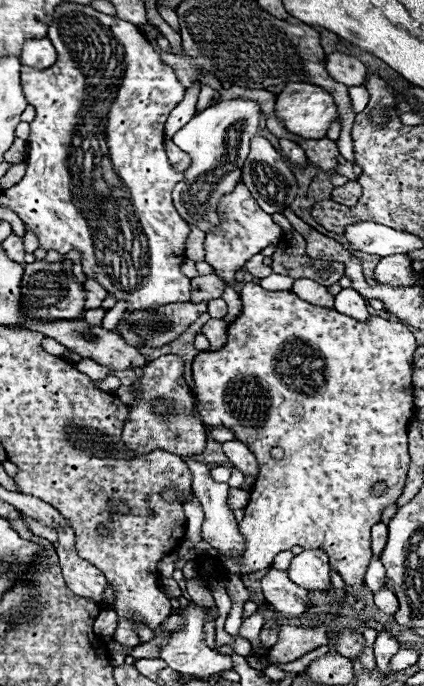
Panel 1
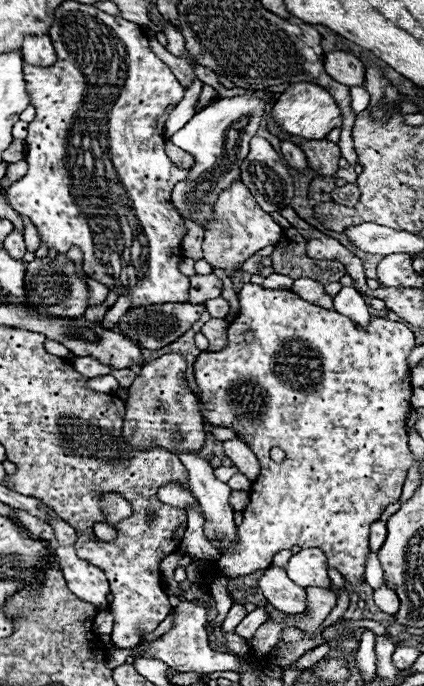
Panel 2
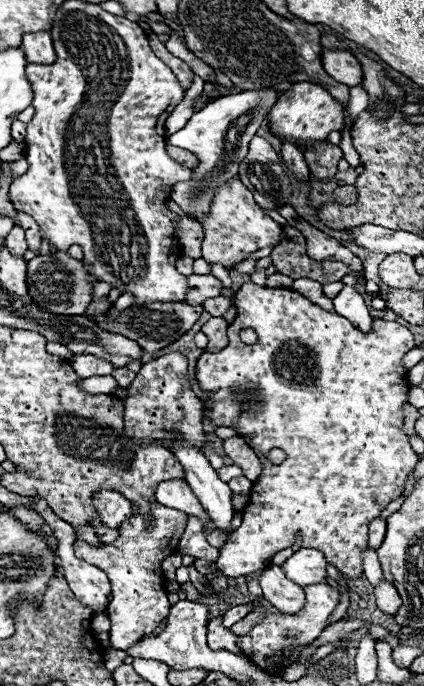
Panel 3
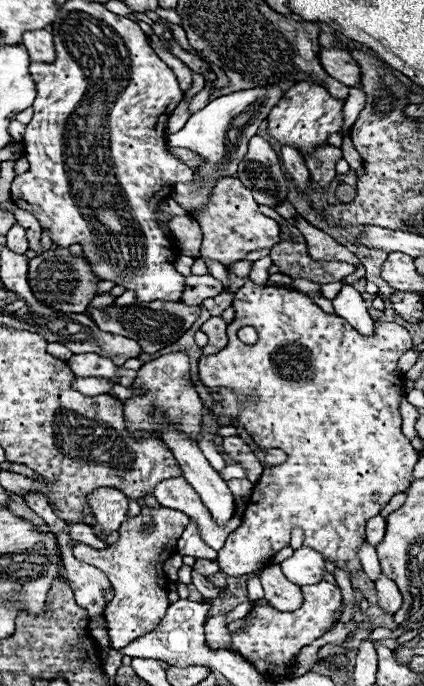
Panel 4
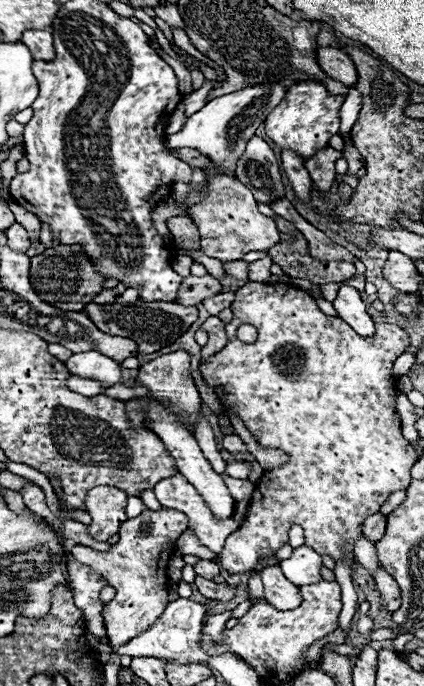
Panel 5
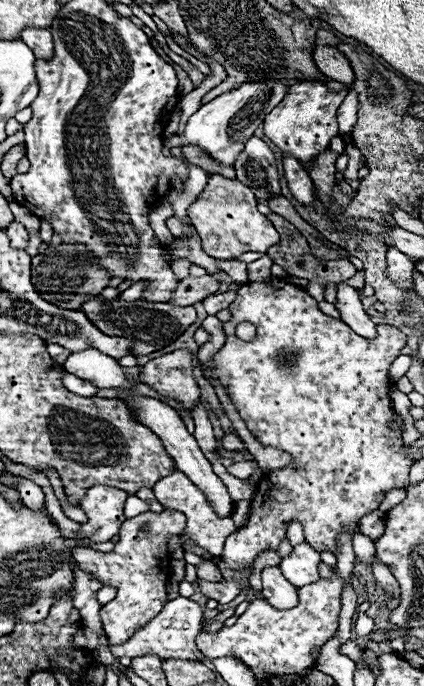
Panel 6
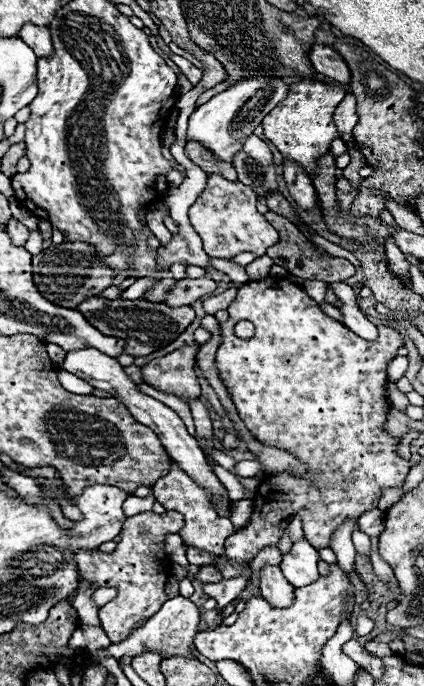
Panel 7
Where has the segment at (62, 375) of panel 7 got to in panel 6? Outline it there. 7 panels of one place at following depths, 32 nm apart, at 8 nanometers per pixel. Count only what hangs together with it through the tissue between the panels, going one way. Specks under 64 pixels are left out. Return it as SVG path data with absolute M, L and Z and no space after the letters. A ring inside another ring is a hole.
M68 372L62 374L62 384L64 384L66 390L80 394L80 396L94 396L96 394L96 388L94 388L92 382L86 382L86 380L82 380L74 374L68 374Z

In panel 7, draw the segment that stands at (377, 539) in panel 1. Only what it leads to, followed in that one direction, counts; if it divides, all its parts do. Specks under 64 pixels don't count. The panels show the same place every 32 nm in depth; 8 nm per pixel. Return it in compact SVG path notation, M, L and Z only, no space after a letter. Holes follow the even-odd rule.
M372 508L358 518L358 528L368 536L380 536L384 532L384 516L382 510Z

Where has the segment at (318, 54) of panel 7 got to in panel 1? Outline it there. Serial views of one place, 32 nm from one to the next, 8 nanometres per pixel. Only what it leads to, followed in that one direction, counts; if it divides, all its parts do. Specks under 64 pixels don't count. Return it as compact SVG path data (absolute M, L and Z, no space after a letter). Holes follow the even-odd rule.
M340 52L326 56L326 70L336 82L346 86L362 86L368 74L366 66L360 60Z

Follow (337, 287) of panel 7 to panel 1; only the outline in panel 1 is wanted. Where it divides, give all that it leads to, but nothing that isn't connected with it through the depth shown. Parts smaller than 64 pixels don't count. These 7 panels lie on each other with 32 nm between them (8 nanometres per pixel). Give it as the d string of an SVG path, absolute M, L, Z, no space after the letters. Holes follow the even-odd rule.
M342 288L336 294L334 310L344 314L344 316L350 316L350 318L354 318L358 322L366 322L370 318L370 314L366 310L366 300L354 288Z

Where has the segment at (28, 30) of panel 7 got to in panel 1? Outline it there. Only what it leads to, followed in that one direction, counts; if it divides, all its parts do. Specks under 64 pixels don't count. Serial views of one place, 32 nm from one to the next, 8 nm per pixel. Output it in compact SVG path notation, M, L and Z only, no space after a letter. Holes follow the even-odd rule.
M46 36L44 38L32 38L32 40L24 42L20 62L24 66L46 68L48 64L56 62L56 50L54 50L52 42Z

